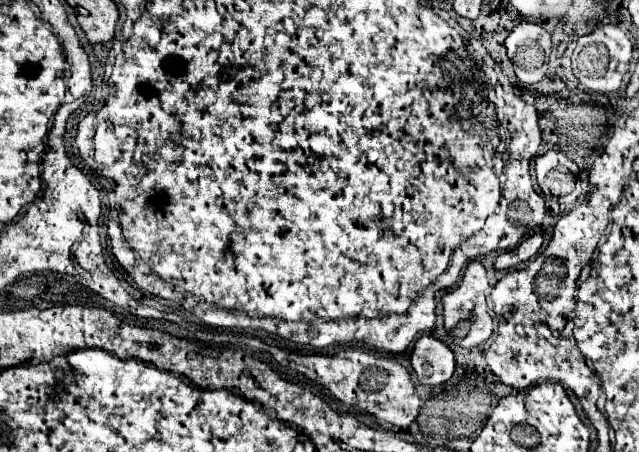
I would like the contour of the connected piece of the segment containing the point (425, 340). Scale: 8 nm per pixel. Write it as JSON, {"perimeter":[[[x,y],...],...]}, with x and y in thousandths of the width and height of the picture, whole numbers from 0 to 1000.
{"perimeter":[[[659,743],[646,765],[643,810],[659,850],[684,854],[709,832],[712,783],[693,752],[681,743]]]}

